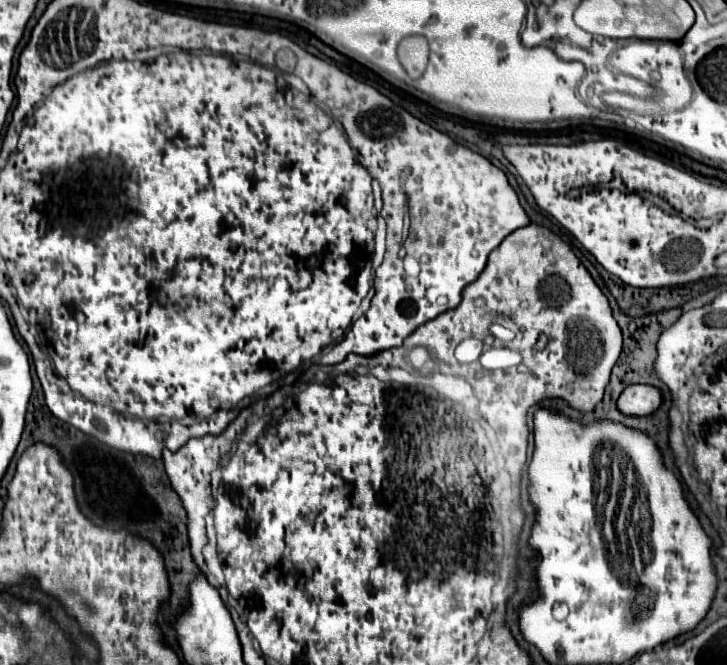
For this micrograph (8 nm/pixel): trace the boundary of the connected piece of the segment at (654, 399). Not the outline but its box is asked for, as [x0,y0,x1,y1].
[617,385,661,417]

